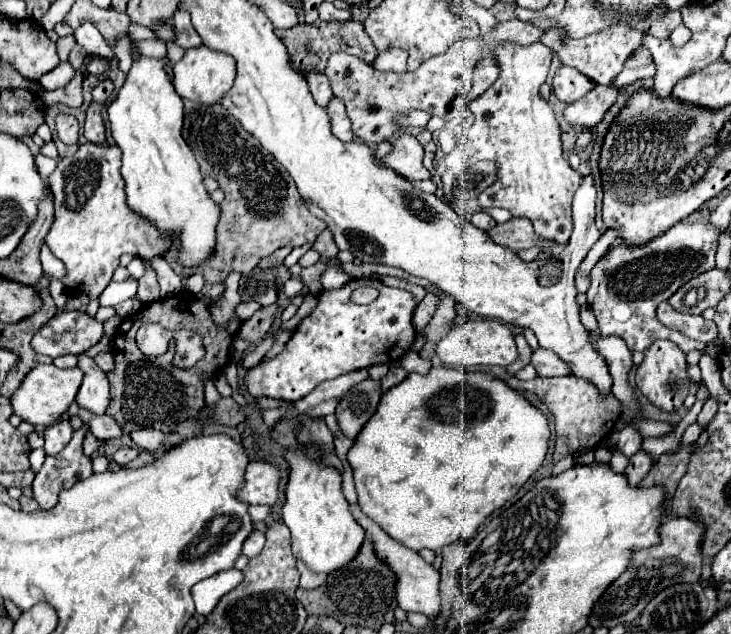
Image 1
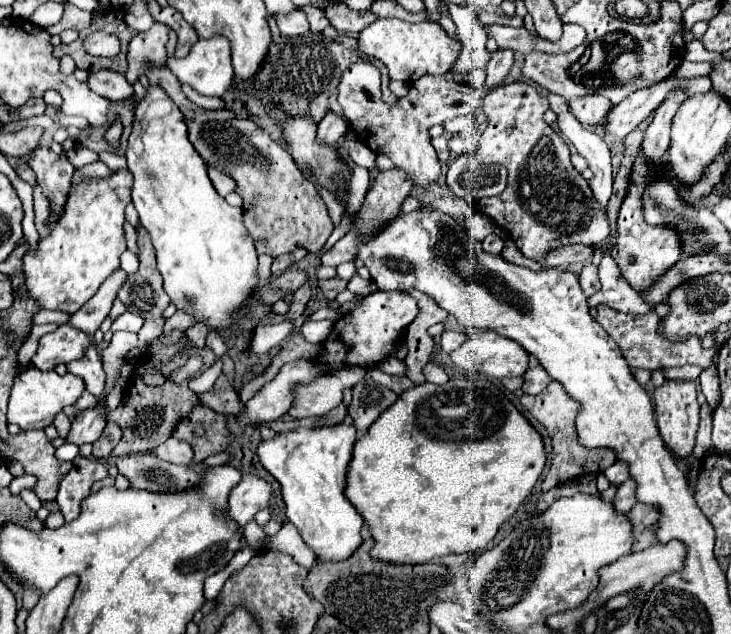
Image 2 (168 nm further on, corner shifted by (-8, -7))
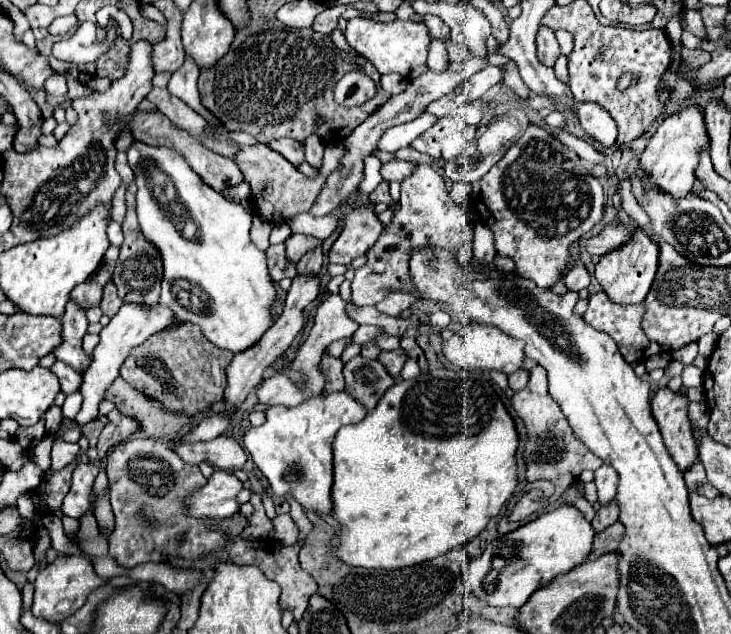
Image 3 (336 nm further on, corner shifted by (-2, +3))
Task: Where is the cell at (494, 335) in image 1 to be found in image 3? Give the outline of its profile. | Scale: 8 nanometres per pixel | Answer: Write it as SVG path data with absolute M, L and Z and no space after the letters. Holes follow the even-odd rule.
M471 323L465 325L463 329L459 329L449 341L443 341L443 353L445 357L461 367L461 369L497 369L503 373L513 373L515 369L519 369L523 365L525 353L523 353L523 341L507 337L507 333L503 333L497 327L491 325L481 325L481 323Z

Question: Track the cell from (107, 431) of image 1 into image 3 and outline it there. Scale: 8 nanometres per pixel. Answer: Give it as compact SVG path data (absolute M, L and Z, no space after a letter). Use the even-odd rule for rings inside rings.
M57 361L57 363L51 367L51 371L59 377L61 391L63 391L65 395L71 395L71 393L79 391L79 387L81 387L81 383L83 383L83 377L81 377L77 371L73 371L69 365Z

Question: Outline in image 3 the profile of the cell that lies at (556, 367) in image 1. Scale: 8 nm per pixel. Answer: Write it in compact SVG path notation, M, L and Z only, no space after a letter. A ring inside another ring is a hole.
M517 369L515 373L509 375L509 387L511 387L513 391L521 391L521 389L527 385L527 377L529 377L529 371Z

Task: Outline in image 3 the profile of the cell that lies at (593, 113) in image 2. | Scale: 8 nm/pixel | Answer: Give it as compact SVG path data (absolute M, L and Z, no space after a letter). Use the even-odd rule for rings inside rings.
M587 101L583 105L577 105L577 115L581 127L591 137L595 137L603 147L611 147L615 143L617 125L605 109L599 109L599 105L593 105L593 101Z

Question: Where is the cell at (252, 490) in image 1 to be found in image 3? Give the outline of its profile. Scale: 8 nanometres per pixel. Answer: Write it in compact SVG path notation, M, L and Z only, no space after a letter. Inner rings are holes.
M215 471L207 485L195 491L189 499L189 513L193 517L233 517L239 513L237 495L243 483L229 471Z

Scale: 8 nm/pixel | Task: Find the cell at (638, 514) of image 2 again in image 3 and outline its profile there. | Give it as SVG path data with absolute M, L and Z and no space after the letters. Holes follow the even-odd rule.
M617 521L615 525L611 525L603 533L599 533L595 537L593 553L591 553L589 559L597 559L597 557L601 557L601 555L605 555L609 551L615 551L619 547L619 543L623 541L623 533L625 533L625 529L623 529L623 523L621 521Z

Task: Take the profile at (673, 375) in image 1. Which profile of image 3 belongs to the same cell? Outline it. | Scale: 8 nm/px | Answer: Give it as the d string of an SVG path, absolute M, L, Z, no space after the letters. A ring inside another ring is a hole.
M669 387L659 389L651 399L651 411L661 429L663 443L681 471L685 471L699 459L691 435L687 405L687 395L683 395L681 391L671 391Z

